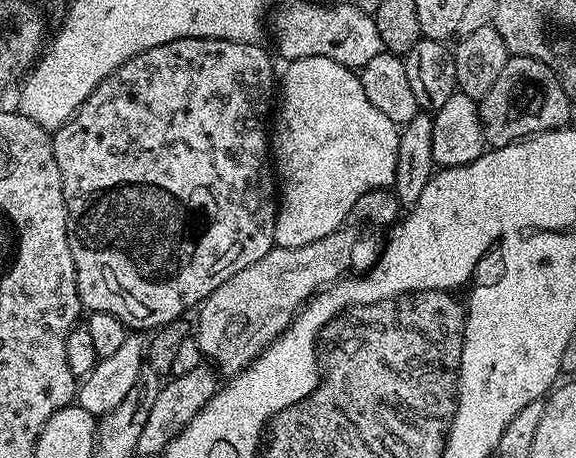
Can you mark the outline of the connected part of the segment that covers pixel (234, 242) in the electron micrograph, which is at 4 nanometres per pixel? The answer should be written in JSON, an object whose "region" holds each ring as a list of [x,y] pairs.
{"region":[[[182,38],[173,40],[169,44],[161,44],[157,48],[149,48],[141,52],[133,60],[121,64],[117,72],[113,72],[101,82],[89,96],[89,100],[70,118],[60,130],[54,131],[51,143],[53,144],[53,156],[57,156],[57,168],[61,168],[61,184],[65,192],[65,208],[67,209],[67,235],[69,236],[69,252],[73,252],[73,264],[77,272],[77,292],[82,309],[96,314],[108,314],[117,316],[123,325],[135,332],[147,330],[154,332],[159,327],[169,324],[173,320],[184,317],[188,312],[194,311],[196,307],[203,303],[229,276],[241,272],[241,268],[249,268],[256,260],[261,260],[275,246],[275,212],[277,209],[277,178],[273,173],[273,158],[269,153],[269,118],[267,122],[267,113],[272,113],[273,102],[271,106],[271,93],[277,90],[277,70],[271,67],[271,58],[263,51],[262,45],[241,44],[233,40],[217,40],[216,38]]]}

